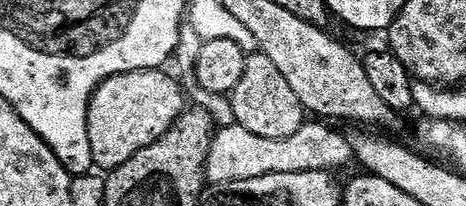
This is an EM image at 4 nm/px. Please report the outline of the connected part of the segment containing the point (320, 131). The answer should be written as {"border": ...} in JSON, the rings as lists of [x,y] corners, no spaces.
{"border":[[[319,120],[305,122],[301,129],[287,141],[269,141],[251,134],[238,124],[216,131],[207,159],[208,183],[232,185],[241,180],[259,178],[271,173],[291,173],[292,171],[328,171],[333,166],[343,167],[351,159],[351,148],[331,128]]]}

